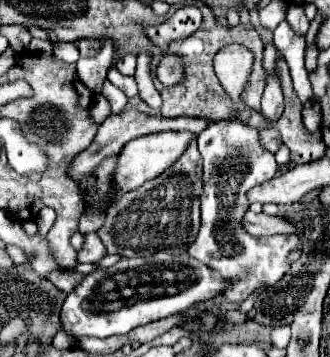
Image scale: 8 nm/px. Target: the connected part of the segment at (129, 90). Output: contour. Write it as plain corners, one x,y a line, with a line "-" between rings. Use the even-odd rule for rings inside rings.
112,66
112,68
108,70
108,80
110,80
116,88
120,88
128,98
132,98
132,96
138,94
136,78
134,78
134,76
124,76
122,72
118,72
116,66

